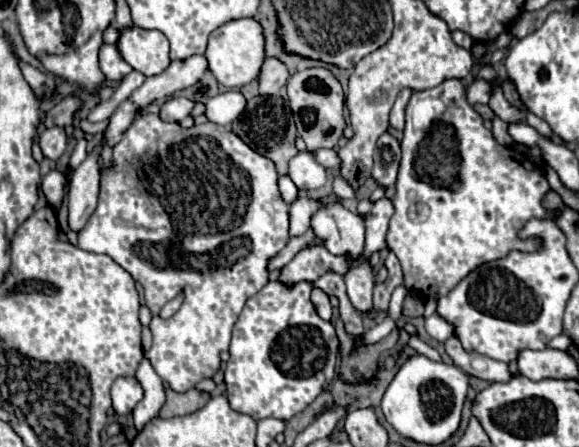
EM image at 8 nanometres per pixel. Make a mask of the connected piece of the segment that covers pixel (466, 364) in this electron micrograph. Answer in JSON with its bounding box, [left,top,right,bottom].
[445,338,513,382]

